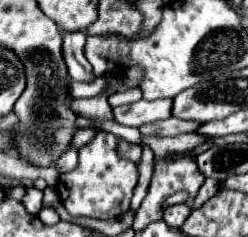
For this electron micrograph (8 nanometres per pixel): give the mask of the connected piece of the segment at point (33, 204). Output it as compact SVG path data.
M26 188L25 198L22 199L23 206L27 208L30 214L39 214L41 210L41 200L43 200L43 192L37 188Z

